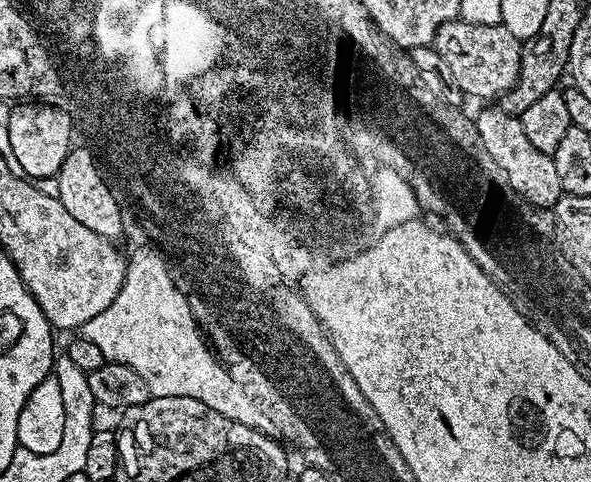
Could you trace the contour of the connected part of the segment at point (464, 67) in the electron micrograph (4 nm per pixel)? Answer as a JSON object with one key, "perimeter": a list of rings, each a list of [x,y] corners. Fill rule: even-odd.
{"perimeter":[[[456,19],[441,23],[437,31],[433,48],[453,74],[457,87],[468,98],[495,97],[502,98],[514,85],[519,76],[523,51],[520,38],[513,36],[504,25],[482,25]]]}

